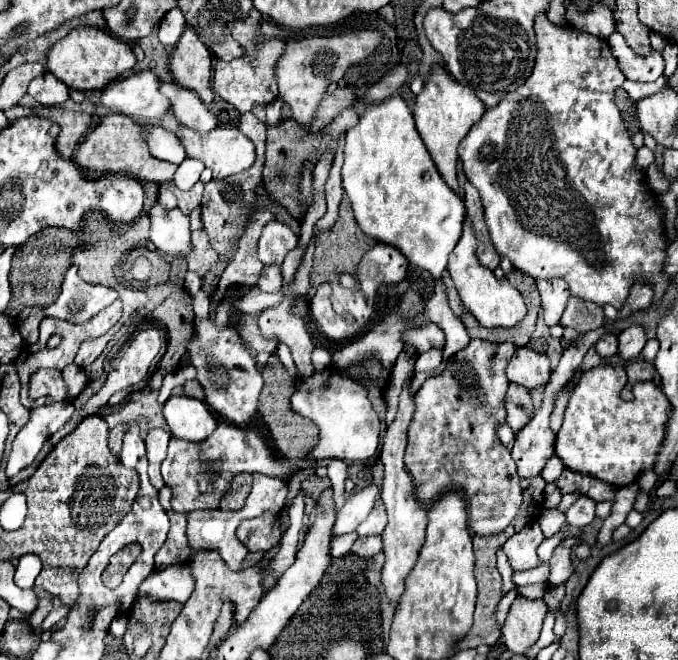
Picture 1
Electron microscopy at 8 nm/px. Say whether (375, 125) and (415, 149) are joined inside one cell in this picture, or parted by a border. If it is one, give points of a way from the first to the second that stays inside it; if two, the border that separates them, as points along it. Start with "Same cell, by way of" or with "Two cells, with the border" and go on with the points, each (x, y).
Same cell, by way of (390, 148)

